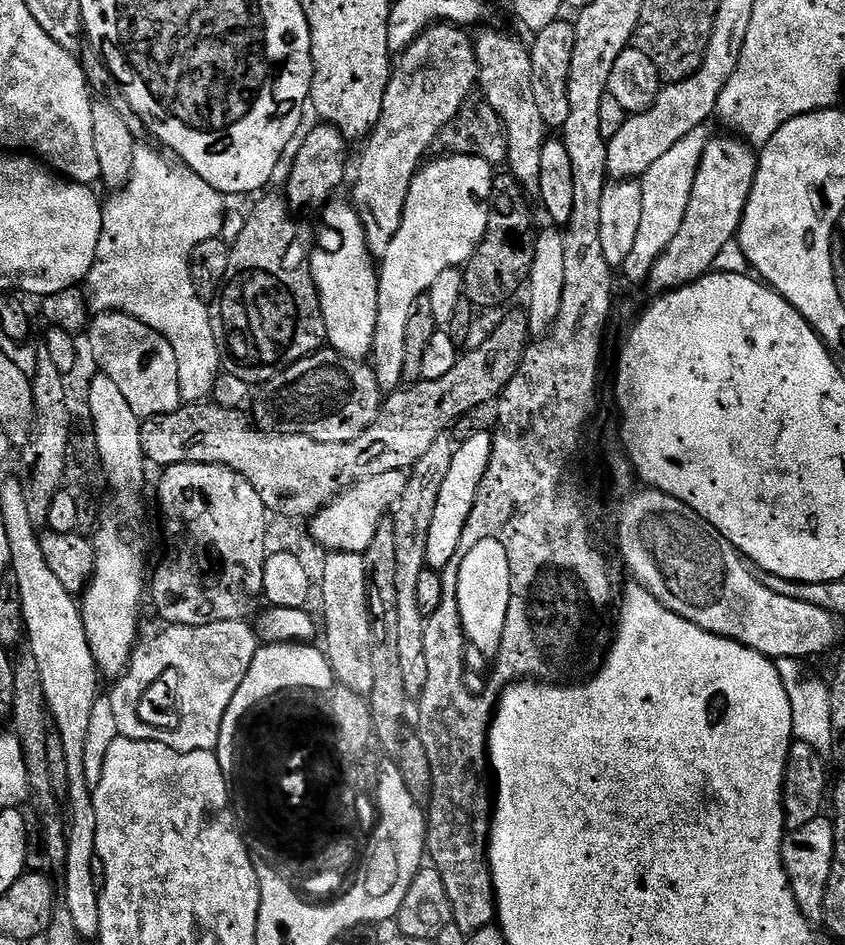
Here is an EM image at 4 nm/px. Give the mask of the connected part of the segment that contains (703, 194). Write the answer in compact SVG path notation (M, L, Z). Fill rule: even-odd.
M723 135L717 140L716 137L709 139L694 178L694 190L686 206L686 218L682 218L682 226L678 226L678 234L674 234L668 249L654 262L650 277L653 293L673 292L708 275L717 267L724 247L737 239L756 177L758 156L753 145L735 135Z

